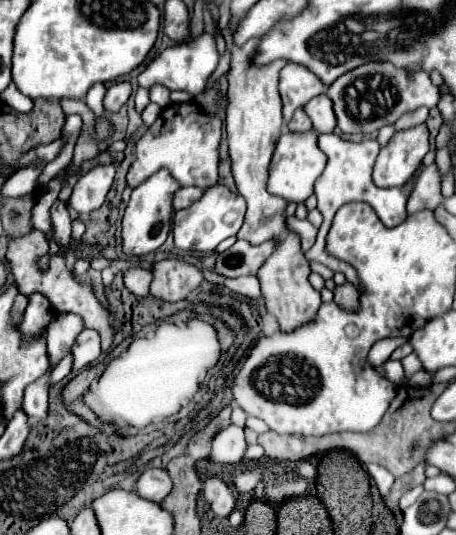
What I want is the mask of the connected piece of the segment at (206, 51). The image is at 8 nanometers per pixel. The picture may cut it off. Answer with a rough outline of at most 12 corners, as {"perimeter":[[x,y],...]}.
{"perimeter":[[215,37],[167,47],[139,75],[197,97],[217,69]]}

